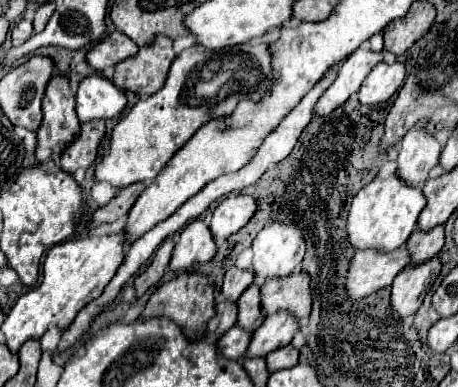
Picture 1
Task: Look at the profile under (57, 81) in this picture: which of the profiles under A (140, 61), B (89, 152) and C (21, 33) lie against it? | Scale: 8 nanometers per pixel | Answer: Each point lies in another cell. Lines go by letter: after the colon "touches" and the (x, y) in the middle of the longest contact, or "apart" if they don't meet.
A: apart
B: touches (70, 142)
C: apart

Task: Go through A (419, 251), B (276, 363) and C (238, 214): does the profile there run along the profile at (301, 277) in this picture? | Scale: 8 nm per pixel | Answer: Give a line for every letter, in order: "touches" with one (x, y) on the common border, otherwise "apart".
A: apart
B: apart
C: apart

